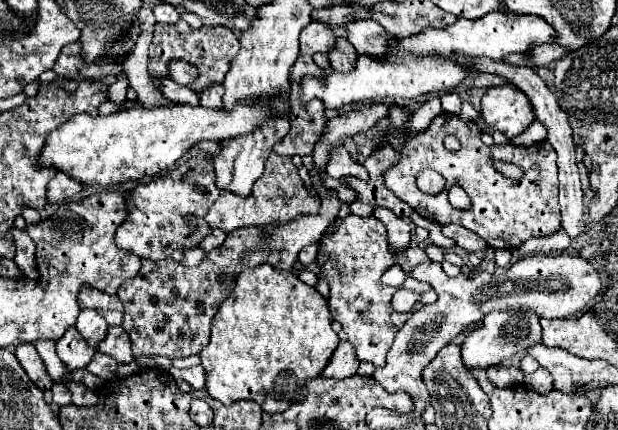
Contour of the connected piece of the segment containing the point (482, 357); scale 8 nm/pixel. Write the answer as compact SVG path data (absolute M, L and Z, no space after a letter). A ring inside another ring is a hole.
M493 311L489 315L485 315L481 325L467 331L465 341L461 343L461 359L467 367L487 369L491 365L501 365L507 359L525 355L527 349L537 343L541 343L541 325L539 325L539 317L535 313Z

